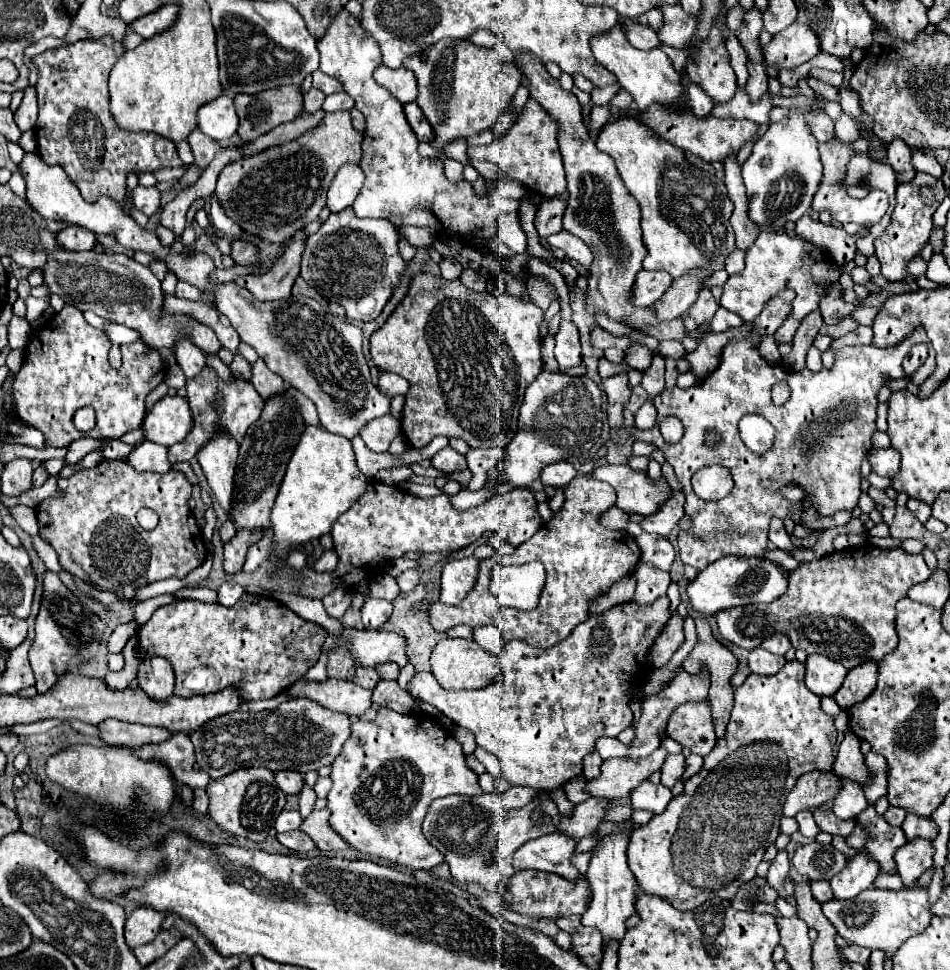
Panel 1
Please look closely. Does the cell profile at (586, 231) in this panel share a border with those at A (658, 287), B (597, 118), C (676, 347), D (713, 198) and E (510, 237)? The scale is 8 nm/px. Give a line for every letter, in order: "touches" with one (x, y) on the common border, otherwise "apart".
A: touches (632, 294)
B: touches (589, 129)
C: touches (670, 339)
D: touches (629, 192)
E: apart

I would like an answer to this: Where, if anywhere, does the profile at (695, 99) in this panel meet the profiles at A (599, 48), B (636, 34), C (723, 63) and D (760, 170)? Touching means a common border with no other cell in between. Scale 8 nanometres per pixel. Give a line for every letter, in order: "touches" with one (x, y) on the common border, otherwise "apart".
A: touches (684, 89)
B: apart
C: touches (703, 90)
D: apart

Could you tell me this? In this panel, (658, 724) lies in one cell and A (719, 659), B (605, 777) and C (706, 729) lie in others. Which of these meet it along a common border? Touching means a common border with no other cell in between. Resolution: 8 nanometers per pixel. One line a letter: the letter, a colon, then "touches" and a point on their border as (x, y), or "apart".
A: touches (698, 672)
B: touches (642, 756)
C: touches (681, 705)

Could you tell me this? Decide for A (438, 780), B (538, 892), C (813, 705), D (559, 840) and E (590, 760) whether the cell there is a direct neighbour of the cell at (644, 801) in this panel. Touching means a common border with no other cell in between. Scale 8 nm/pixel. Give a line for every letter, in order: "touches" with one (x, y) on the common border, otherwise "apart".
A: apart
B: apart
C: touches (665, 807)
D: apart
E: apart

